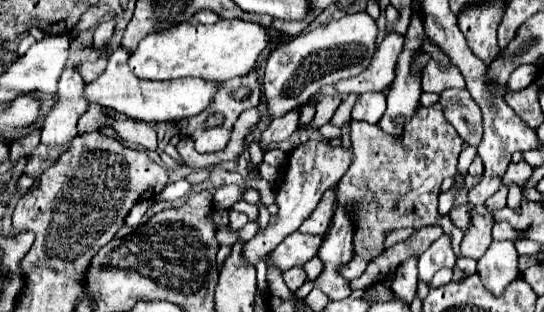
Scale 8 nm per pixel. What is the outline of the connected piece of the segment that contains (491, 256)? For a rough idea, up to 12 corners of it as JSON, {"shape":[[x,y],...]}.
{"shape":[[493,240],[477,272],[495,296],[519,278],[513,242]]}

